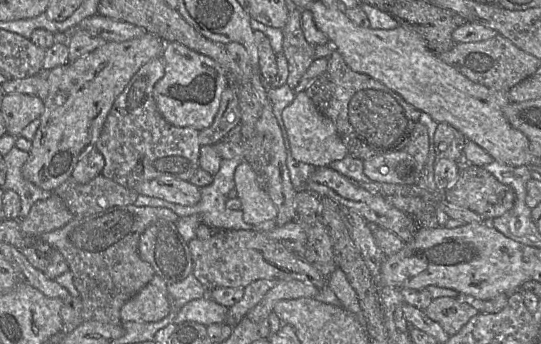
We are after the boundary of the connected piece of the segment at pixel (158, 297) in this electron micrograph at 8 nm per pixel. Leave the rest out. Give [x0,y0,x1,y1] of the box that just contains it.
[121,274,170,322]

